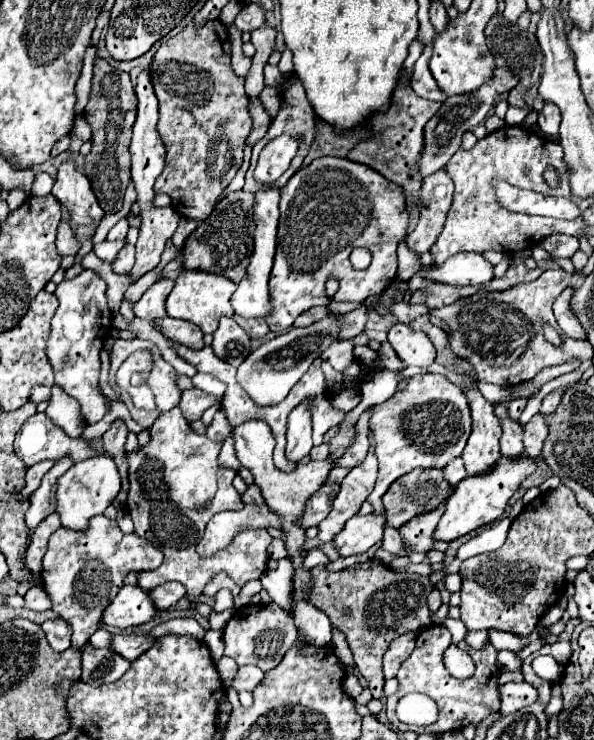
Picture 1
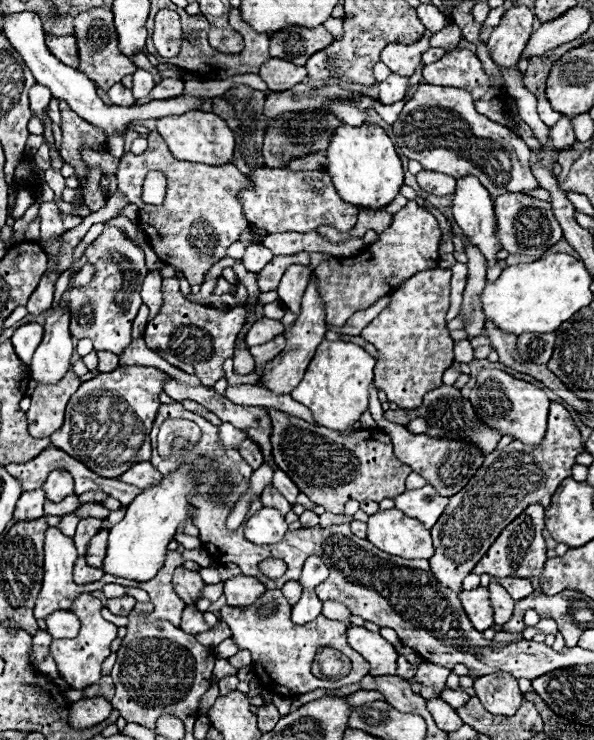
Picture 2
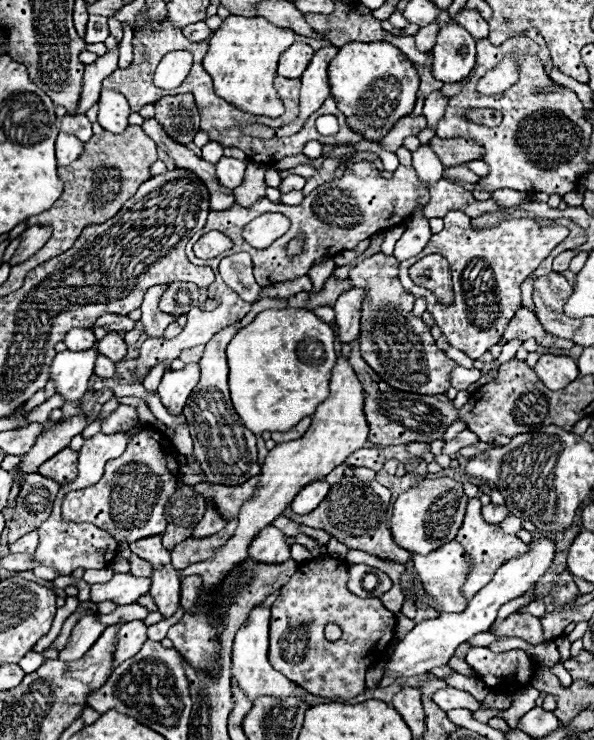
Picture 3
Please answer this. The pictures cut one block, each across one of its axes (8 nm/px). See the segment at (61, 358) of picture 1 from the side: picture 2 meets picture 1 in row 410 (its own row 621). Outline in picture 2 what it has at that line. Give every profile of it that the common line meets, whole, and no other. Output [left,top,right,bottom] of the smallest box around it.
[52,594,116,690]

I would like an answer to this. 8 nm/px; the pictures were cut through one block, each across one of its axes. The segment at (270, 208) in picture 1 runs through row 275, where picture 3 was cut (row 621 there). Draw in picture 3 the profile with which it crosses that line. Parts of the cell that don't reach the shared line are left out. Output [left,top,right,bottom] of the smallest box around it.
[232,606,304,702]

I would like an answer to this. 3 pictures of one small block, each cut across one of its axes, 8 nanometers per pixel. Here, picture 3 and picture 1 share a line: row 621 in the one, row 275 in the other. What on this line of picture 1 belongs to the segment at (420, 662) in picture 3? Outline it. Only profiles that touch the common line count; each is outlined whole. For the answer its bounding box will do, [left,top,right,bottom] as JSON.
[424,252,494,286]

